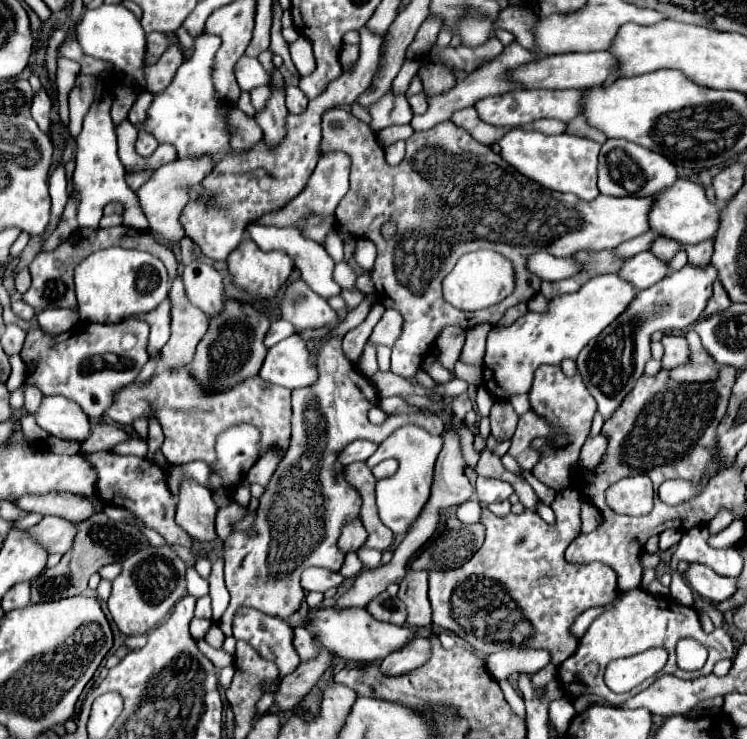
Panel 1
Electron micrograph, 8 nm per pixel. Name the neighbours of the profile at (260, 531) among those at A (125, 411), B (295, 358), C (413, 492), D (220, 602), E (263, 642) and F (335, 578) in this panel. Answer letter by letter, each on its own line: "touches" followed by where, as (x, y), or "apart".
A: touches (290, 424)
B: touches (309, 384)
C: touches (414, 424)
D: touches (227, 591)
E: touches (253, 609)
F: touches (310, 567)

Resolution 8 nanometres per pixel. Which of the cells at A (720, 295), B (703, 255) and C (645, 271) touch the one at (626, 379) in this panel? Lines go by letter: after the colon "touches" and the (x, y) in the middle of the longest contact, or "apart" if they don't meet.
A: touches (711, 295)
B: touches (697, 264)
C: touches (654, 283)

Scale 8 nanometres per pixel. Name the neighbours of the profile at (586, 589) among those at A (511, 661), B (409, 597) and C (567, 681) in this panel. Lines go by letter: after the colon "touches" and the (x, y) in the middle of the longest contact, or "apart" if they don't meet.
A: touches (523, 649)
B: touches (428, 587)
C: touches (570, 655)

